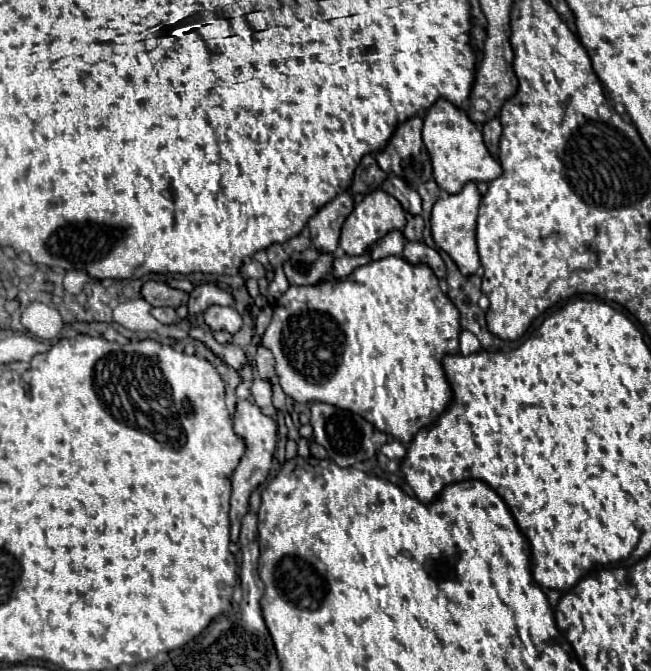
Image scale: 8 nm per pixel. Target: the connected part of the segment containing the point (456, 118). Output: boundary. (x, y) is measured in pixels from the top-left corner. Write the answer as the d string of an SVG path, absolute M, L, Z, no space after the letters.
M438 99L428 109L424 117L422 139L432 159L434 179L448 193L458 193L466 181L486 181L488 183L494 177L502 175L502 167L486 149L478 125L468 117L464 109L452 105L446 99Z

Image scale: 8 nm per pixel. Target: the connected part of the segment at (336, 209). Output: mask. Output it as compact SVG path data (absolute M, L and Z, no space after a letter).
M344 191L340 197L336 197L330 203L326 203L308 221L310 239L312 239L314 245L318 245L318 249L326 249L328 253L334 253L336 251L342 223L352 213L354 205L356 205L356 201L354 201L352 193L350 191Z

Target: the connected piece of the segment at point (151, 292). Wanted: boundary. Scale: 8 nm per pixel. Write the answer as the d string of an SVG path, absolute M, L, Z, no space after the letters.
M148 281L142 287L142 297L152 307L176 307L178 305L178 289L172 289L166 283Z

